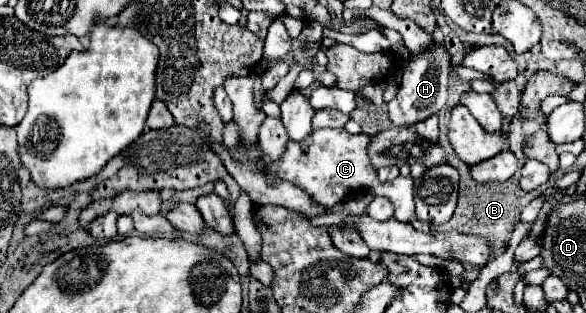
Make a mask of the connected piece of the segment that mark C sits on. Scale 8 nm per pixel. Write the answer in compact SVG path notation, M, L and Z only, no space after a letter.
M318 129L304 143L288 143L288 151L284 151L284 159L276 163L276 167L268 167L270 175L278 179L288 179L296 183L304 191L308 191L318 203L324 207L334 207L344 201L350 191L368 191L372 195L382 195L392 201L394 219L400 223L410 223L414 217L414 197L412 197L412 179L400 177L400 183L380 183L376 179L376 171L372 171L366 155L370 137L350 135L346 129Z

